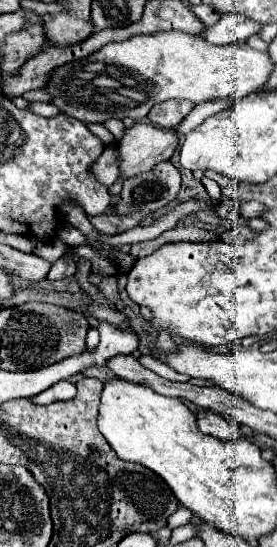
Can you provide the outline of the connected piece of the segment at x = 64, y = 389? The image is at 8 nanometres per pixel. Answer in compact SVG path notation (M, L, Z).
M59 381L53 387L49 387L47 391L41 391L39 395L31 397L31 401L35 405L47 405L53 401L65 401L65 399L73 399L75 397L75 385L69 381Z

